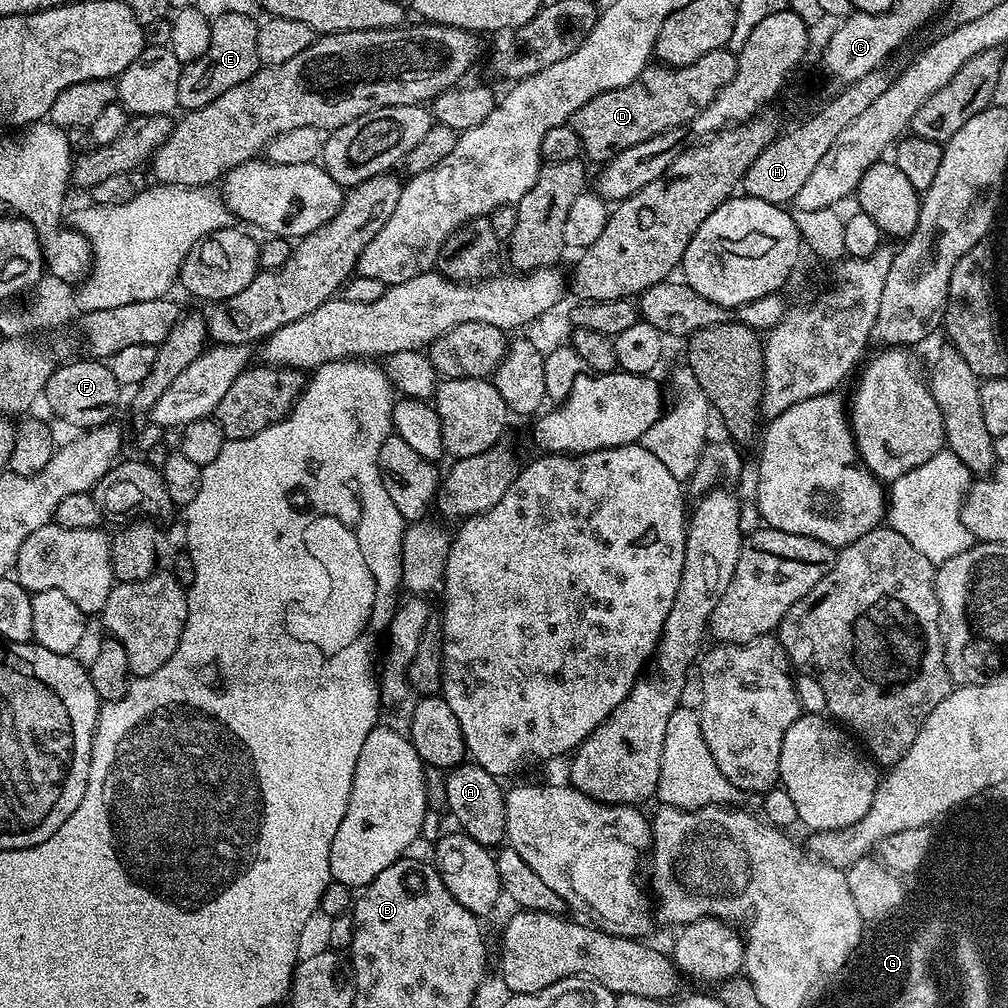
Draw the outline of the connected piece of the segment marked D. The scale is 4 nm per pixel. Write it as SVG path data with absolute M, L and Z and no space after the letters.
M719 48L681 68L649 66L633 84L618 90L606 90L590 98L590 102L575 112L570 121L574 134L580 139L583 155L589 161L607 162L622 150L646 142L646 138L689 124L699 112L706 110L706 106L710 106L710 102L714 102L726 82L734 78L736 58L735 51Z

